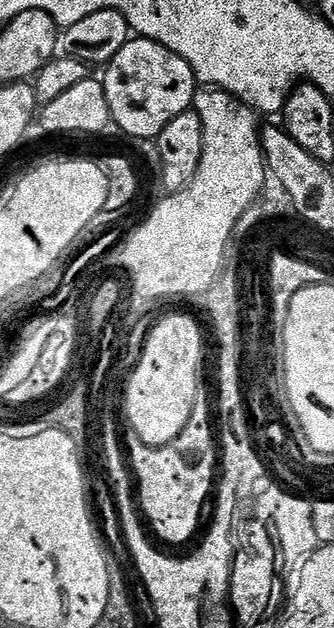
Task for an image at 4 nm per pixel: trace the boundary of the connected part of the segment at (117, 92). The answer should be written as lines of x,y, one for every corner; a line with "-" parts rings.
130,38
126,46
114,54
103,72
102,83
112,124
136,140
155,141
162,130
166,130
166,126
178,118
178,114
193,107
198,91
198,81
192,67
178,54
166,50
166,46
153,40

